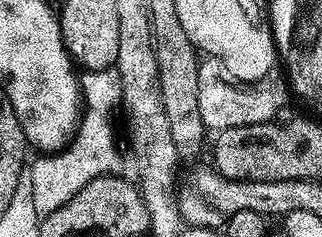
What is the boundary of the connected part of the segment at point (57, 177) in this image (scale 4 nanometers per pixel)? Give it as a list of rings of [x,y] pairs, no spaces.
[[[116,66],[104,70],[82,72],[79,77],[82,114],[68,146],[58,152],[38,156],[30,162],[32,169],[33,204],[39,217],[45,218],[59,209],[95,177],[120,172],[121,155],[117,152],[113,133],[113,113],[124,100],[122,77]]]

